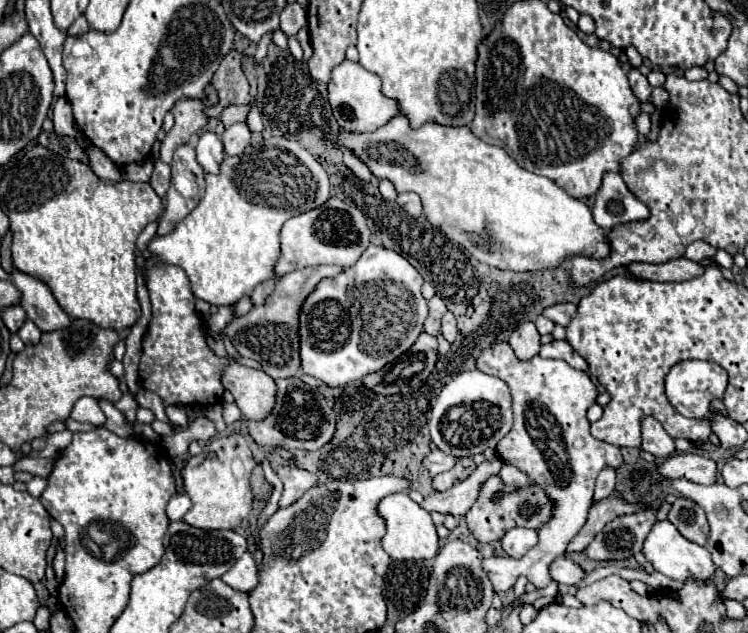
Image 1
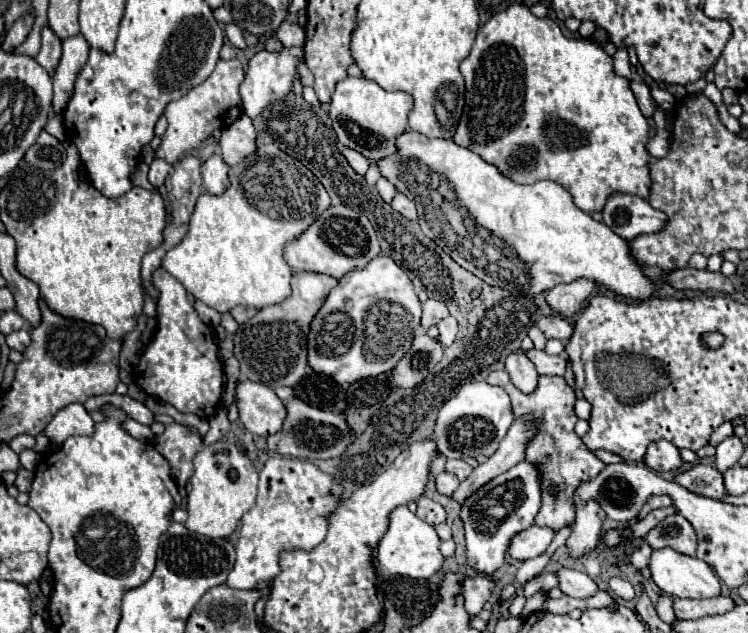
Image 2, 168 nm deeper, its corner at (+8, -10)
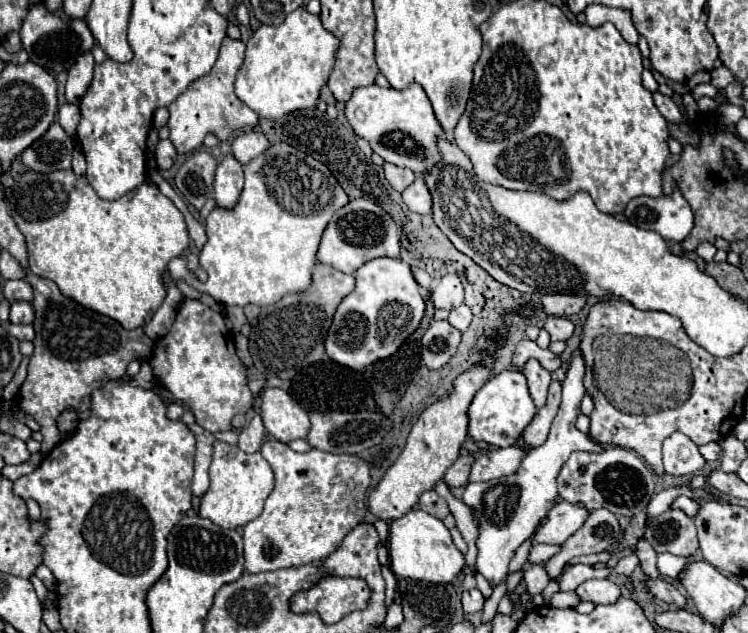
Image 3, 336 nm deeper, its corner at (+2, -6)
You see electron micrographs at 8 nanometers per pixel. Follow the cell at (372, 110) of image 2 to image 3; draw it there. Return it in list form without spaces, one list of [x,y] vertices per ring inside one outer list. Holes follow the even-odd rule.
[[[377,84],[357,88],[351,100],[345,104],[345,116],[355,134],[365,138],[373,152],[377,152],[385,162],[409,168],[415,174],[431,172],[431,168],[441,162],[437,140],[447,140],[447,134],[435,118],[433,106],[419,84],[411,84],[405,90],[381,88]]]

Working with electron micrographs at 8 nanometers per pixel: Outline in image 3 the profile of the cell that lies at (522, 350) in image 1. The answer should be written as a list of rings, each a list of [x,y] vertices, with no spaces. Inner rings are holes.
[[[529,360],[525,364],[523,374],[525,374],[527,382],[529,382],[529,392],[531,392],[531,398],[533,398],[535,406],[543,408],[545,400],[547,400],[547,390],[549,390],[551,374],[545,368],[541,368],[541,364],[537,360]]]

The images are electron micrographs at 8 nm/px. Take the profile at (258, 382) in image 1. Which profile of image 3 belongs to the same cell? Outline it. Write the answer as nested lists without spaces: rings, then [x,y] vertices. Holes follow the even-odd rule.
[[[267,388],[263,392],[261,418],[267,434],[285,444],[309,434],[307,412],[281,388]]]

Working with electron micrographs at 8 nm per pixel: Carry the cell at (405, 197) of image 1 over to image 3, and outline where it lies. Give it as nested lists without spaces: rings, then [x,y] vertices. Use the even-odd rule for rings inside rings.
[[[417,176],[415,182],[403,190],[403,200],[417,214],[431,214],[433,202],[431,202],[431,194],[423,176]]]

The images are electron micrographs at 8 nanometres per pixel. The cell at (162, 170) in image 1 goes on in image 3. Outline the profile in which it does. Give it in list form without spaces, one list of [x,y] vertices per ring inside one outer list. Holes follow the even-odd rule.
[[[159,140],[159,144],[157,144],[157,150],[155,150],[157,166],[159,166],[161,170],[167,170],[167,168],[171,168],[171,166],[173,166],[173,162],[175,162],[175,156],[177,156],[177,152],[175,152],[173,144],[171,144],[169,140]]]

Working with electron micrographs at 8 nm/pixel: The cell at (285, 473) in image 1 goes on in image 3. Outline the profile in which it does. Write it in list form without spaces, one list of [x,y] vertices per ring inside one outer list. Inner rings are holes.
[[[267,440],[261,448],[261,454],[275,472],[275,488],[265,500],[261,516],[251,520],[243,528],[245,570],[255,574],[325,560],[331,552],[335,552],[341,546],[343,538],[367,516],[367,488],[371,484],[369,464],[353,454],[331,454],[321,450],[299,454],[277,440]]]

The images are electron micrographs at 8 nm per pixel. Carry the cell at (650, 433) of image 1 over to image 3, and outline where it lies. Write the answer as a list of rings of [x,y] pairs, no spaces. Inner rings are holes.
[[[673,432],[663,442],[663,464],[667,474],[685,476],[703,470],[707,462],[689,436],[685,436],[683,432]]]

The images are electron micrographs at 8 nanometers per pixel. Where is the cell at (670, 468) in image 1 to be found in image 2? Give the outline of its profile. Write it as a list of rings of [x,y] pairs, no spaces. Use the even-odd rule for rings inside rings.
[[[695,464],[693,468],[679,472],[675,476],[675,482],[689,492],[695,492],[699,496],[709,496],[709,498],[723,498],[725,496],[725,486],[723,486],[723,476],[717,468],[709,464]]]

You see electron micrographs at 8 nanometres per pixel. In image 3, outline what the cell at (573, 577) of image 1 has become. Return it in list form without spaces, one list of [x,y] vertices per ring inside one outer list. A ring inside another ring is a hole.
[[[585,580],[575,594],[581,602],[589,600],[593,604],[615,604],[621,598],[621,590],[611,580]]]

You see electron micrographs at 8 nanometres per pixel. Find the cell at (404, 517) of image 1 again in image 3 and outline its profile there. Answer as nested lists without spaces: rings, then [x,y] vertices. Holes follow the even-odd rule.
[[[409,510],[405,516],[389,524],[389,558],[391,570],[397,578],[409,578],[431,584],[453,582],[465,566],[465,556],[455,548],[451,532],[439,518],[423,510]]]

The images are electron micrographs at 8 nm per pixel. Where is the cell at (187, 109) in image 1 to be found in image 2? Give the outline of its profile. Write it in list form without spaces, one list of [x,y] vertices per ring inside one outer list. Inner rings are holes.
[[[237,58],[233,60],[219,60],[213,74],[201,84],[195,86],[187,96],[169,102],[165,108],[165,118],[169,122],[169,128],[163,136],[163,142],[159,150],[155,152],[157,158],[163,158],[167,164],[175,164],[181,156],[185,156],[187,150],[197,148],[203,140],[207,140],[213,130],[231,124],[241,114],[241,100],[239,100],[239,84],[243,82],[243,66]]]

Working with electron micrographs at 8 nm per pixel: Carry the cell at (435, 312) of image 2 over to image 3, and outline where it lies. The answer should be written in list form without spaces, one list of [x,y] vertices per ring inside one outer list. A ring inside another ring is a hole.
[[[447,274],[439,280],[433,282],[431,286],[431,298],[435,308],[457,308],[459,304],[463,304],[463,284],[461,278],[457,274]]]

